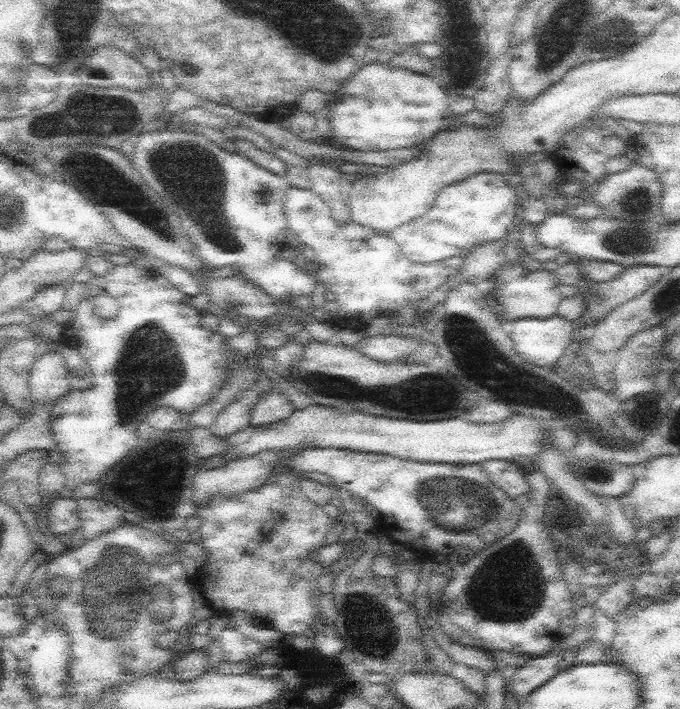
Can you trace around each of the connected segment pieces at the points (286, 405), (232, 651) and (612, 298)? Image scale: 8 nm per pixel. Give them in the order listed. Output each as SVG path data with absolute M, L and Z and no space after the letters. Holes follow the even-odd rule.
M279 390L265 394L251 410L251 426L265 426L289 418L295 412L293 404Z
M233 624L221 630L221 634L217 636L217 642L223 648L223 662L229 660L229 662L243 664L243 660L257 656L265 648L265 644L245 638L245 634L239 634L237 630L233 630Z
M633 266L627 268L617 280L605 284L591 282L589 292L585 292L587 298L585 322L593 322L593 324L601 322L601 318L605 318L609 312L619 308L623 302L647 292L655 282L659 282L661 276L663 270L657 266ZM595 292L601 296L601 302L595 302L591 298L591 294Z

